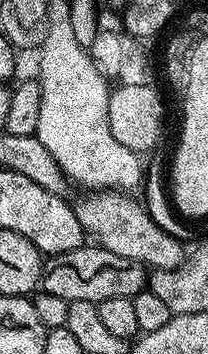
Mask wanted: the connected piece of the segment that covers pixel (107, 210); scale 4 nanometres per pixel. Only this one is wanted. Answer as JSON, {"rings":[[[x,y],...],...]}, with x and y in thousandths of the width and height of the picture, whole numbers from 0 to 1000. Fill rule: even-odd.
{"rings":[[[481,537],[423,545],[418,559],[356,573],[370,621],[399,636],[404,664],[438,661],[471,692],[524,712],[563,712],[563,723],[601,723],[601,734],[673,740],[726,763],[841,763],[889,726],[885,686],[784,653],[721,616],[692,573],[644,571],[630,554],[543,537]]]}

